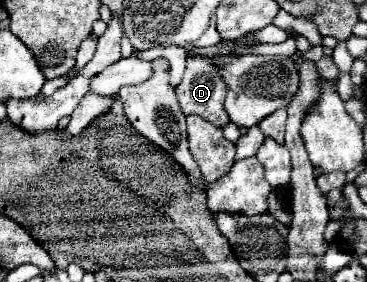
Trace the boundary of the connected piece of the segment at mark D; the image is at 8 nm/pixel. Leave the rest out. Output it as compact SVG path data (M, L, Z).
M195 54L195 56L187 58L187 68L185 68L183 80L175 88L175 92L177 92L179 104L181 104L181 110L183 110L185 116L197 114L197 116L205 118L207 122L211 122L213 126L217 126L217 128L225 128L231 122L229 116L227 116L227 112L225 112L225 108L223 108L223 98L227 94L227 84L221 78L219 66L211 60L211 56Z

